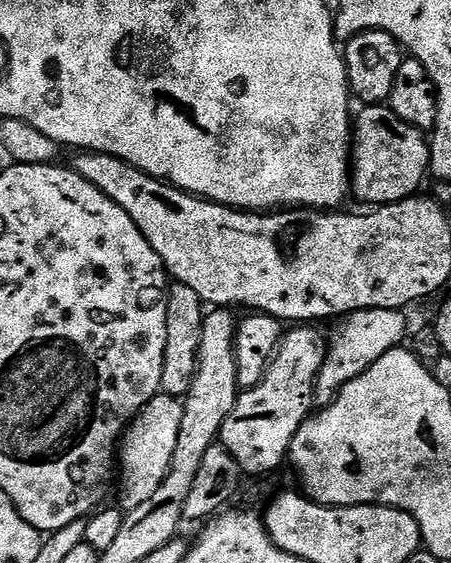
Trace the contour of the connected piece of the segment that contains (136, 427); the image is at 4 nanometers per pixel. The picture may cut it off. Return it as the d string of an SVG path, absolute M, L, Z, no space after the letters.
M161 393L154 396L128 424L118 447L119 506L125 512L133 511L138 505L146 505L146 501L150 501L150 497L154 497L154 493L158 493L163 485L174 457L174 445L178 445L183 408L184 404L179 398Z

